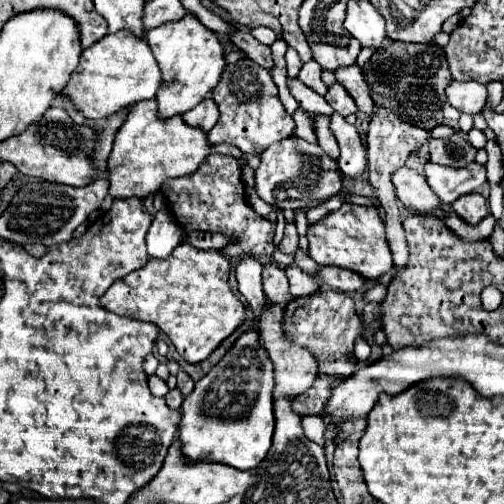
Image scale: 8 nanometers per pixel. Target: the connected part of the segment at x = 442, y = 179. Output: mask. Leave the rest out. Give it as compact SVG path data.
M426 162L424 170L430 188L444 204L452 204L456 198L478 190L486 182L486 166L478 162L468 164L468 168L448 168Z

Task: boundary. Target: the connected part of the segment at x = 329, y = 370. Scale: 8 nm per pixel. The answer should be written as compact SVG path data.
M338 290L316 292L306 298L294 298L286 304L284 314L284 332L288 332L288 340L300 344L316 356L318 368L322 374L350 376L354 374L354 344L362 334L374 334L376 328L372 322L366 322L356 314L354 302L350 296Z

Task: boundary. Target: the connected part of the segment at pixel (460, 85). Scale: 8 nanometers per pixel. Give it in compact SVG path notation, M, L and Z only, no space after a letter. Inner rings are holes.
M452 80L452 84L448 84L446 88L446 98L448 98L448 104L454 106L458 112L476 114L484 108L488 92L486 92L486 86L480 82Z

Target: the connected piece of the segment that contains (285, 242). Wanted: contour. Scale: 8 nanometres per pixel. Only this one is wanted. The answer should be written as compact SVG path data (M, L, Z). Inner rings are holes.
M286 224L286 232L284 232L284 238L278 244L278 248L284 254L294 254L298 250L298 232L296 232L294 224Z

